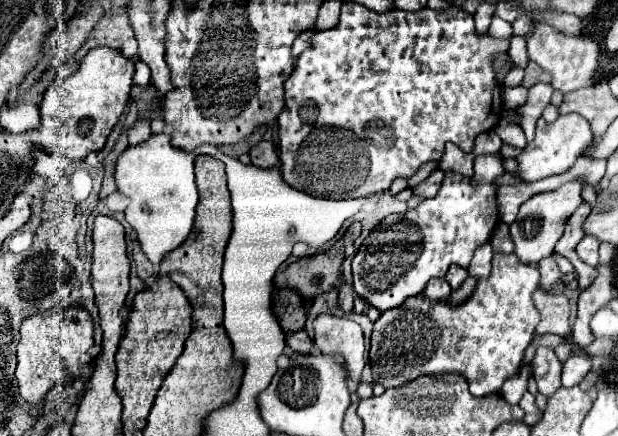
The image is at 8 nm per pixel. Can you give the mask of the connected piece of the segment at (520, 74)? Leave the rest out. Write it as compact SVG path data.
M514 66L514 68L508 72L508 76L504 78L504 86L520 86L522 78L524 78L524 68Z

